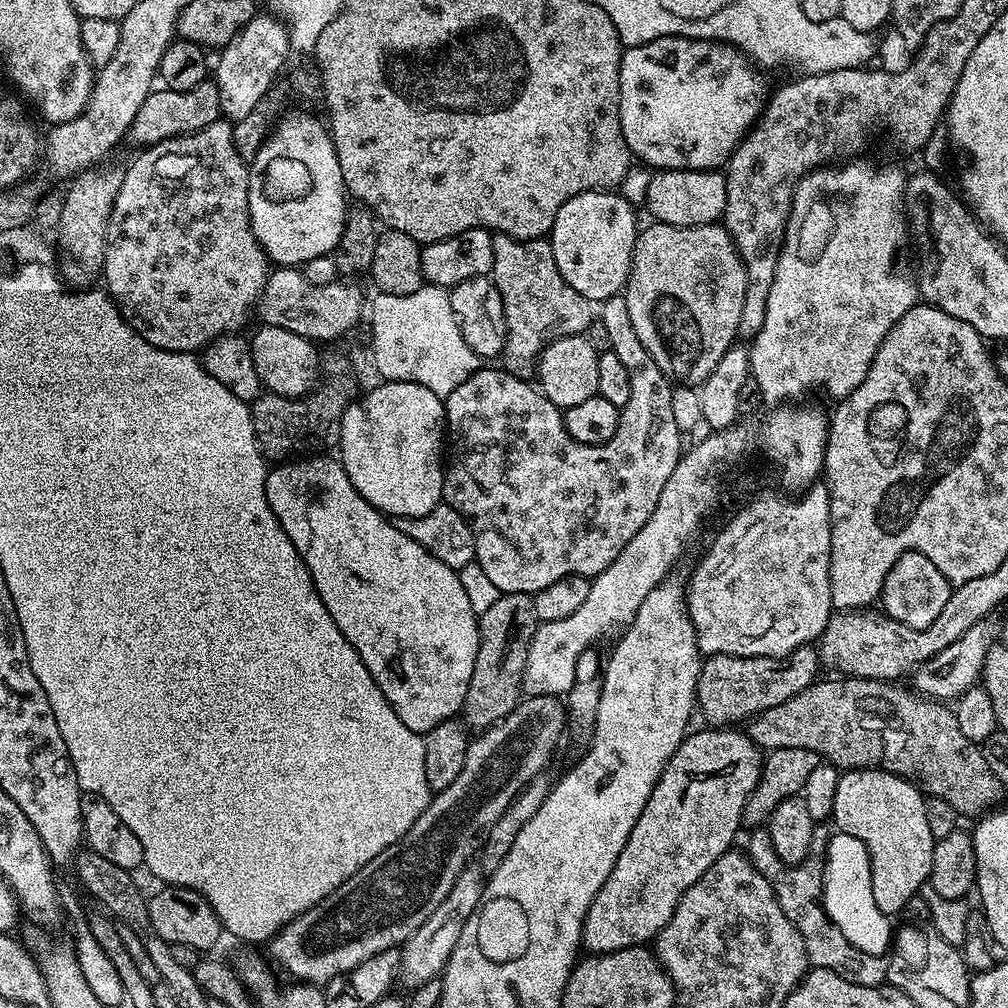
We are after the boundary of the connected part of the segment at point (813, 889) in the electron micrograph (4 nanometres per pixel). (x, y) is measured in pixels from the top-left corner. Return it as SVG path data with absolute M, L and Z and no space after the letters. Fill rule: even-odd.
M756 826L751 829L752 837L748 840L747 855L758 871L767 873L776 892L778 902L782 906L782 914L794 922L794 926L802 934L808 962L812 968L825 968L838 978L846 978L846 982L854 982L858 986L879 988L888 978L888 961L883 955L871 956L856 949L828 919L821 901L823 894L823 871L819 867L811 868L811 863L783 864L774 854L774 846L768 837L767 827Z

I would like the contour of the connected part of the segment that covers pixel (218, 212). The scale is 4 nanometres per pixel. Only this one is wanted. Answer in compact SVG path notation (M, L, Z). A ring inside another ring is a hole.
M224 118L215 120L210 126L199 128L197 132L185 132L182 136L175 136L158 142L155 146L145 147L141 152L144 153L134 157L132 165L129 163L125 167L122 186L118 190L118 198L114 202L108 219L108 245L104 255L102 277L104 276L105 282L108 283L106 291L116 301L116 307L120 309L124 321L142 338L146 338L146 342L162 350L196 354L207 348L218 337L241 331L240 327L247 322L248 315L250 317L253 315L262 290L268 281L270 261L264 252L264 247L260 245L254 234L248 213L249 165L238 154L234 146L232 124Z

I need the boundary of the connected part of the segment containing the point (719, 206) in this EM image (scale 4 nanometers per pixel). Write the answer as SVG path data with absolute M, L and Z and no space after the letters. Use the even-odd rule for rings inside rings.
M666 168L652 172L650 188L646 190L646 209L653 221L670 226L715 224L726 210L726 175L720 170L699 168Z

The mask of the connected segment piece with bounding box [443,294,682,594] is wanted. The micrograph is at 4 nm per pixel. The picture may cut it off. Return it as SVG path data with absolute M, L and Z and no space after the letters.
M617 294L611 296L609 300L603 301L598 308L598 319L610 333L611 351L618 354L618 358L622 358L623 364L626 365L626 371L630 374L630 402L626 402L626 406L620 409L618 430L612 440L608 440L604 444L580 444L576 440L567 439L561 409L556 408L554 402L547 400L539 387L532 385L531 388L527 379L514 376L511 372L501 370L499 367L497 367L498 369L481 367L473 376L466 378L466 382L462 382L462 386L458 386L444 400L446 440L450 445L450 451L446 456L443 499L451 508L464 515L464 519L472 527L476 543L475 563L482 566L484 573L490 577L490 582L494 582L494 586L498 586L498 590L502 594L505 592L535 594L546 590L546 586L567 576L594 578L599 572L606 571L614 562L614 558L618 558L620 551L628 545L630 538L634 538L634 534L638 534L638 530L642 530L642 526L650 518L650 514L654 514L654 510L658 506L658 498L662 498L662 486L666 486L670 474L674 474L674 466L680 461L682 433L674 422L674 414L670 407L670 394L673 385L670 383L669 377L665 376L664 371L658 366L658 362L654 362L654 358L650 358L646 346L642 346L638 333L634 331L634 326L630 323L630 310L626 306L623 295Z

